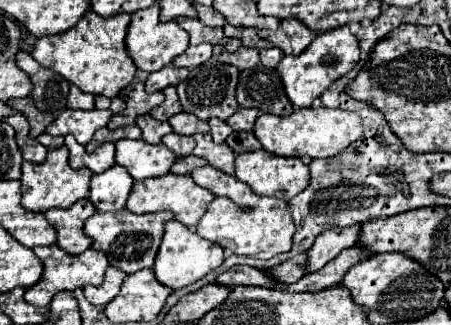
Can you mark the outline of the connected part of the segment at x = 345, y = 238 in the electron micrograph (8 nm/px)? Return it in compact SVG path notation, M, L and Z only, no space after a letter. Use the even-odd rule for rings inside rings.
M359 224L349 226L349 228L331 228L327 232L323 232L323 236L319 236L319 240L315 240L315 244L311 246L311 252L307 252L307 266L305 272L315 272L321 270L329 260L333 260L341 250L355 246L357 238L359 238Z

